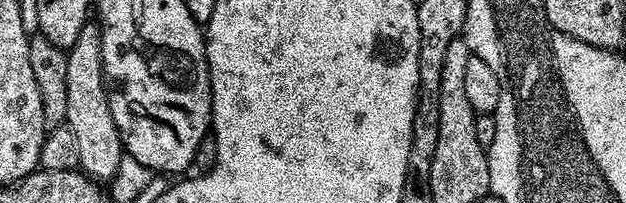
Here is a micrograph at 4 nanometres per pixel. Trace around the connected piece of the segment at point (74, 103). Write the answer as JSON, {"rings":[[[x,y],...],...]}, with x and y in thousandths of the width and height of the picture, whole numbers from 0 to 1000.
{"rings":[[[150,108],[137,113],[126,192],[107,251],[105,286],[109,552],[104,616],[112,621],[115,670],[121,670],[121,714],[128,744],[126,823],[144,877],[177,887],[192,818],[198,724],[185,591],[179,591],[174,448],[165,355],[161,133]]]}

